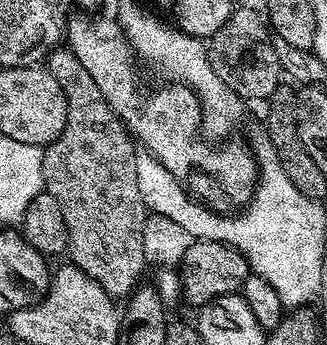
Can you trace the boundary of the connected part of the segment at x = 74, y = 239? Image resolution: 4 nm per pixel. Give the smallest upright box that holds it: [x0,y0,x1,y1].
[42,45,146,297]

